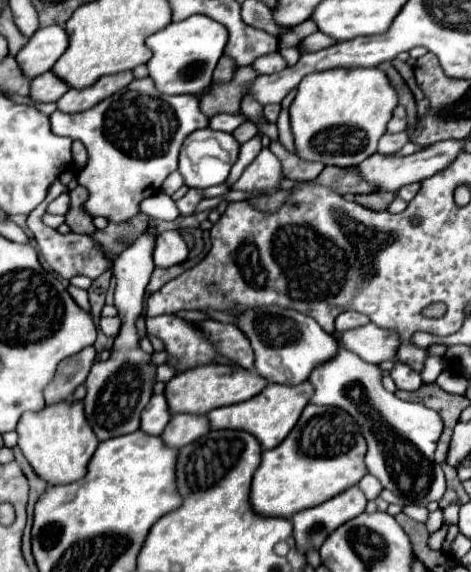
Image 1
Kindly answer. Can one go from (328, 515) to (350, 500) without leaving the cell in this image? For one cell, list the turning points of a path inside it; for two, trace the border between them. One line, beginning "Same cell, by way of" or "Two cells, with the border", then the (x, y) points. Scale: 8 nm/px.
Same cell, by way of (337, 506)

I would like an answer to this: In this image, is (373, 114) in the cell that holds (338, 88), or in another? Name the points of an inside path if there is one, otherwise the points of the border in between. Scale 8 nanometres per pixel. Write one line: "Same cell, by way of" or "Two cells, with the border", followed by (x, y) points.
Same cell, by way of (350, 101)

